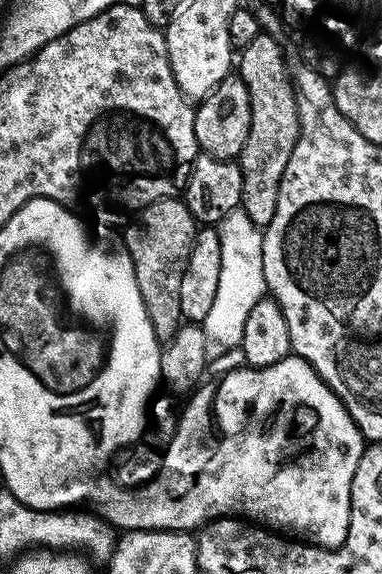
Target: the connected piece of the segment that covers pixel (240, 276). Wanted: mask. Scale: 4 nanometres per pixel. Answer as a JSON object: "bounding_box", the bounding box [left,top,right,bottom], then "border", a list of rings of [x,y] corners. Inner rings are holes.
{"bounding_box":[200,207,267,350],"border":[[[239,207],[221,221],[217,231],[222,240],[220,287],[216,287],[216,300],[208,310],[208,319],[200,324],[208,335],[211,346],[237,350],[242,343],[248,315],[252,315],[252,307],[256,307],[258,300],[267,292],[262,262],[263,230],[254,225],[252,219],[248,219],[246,212]]]}

